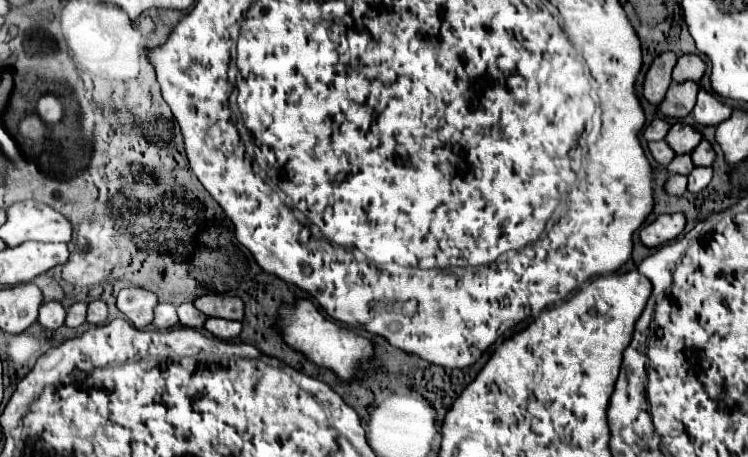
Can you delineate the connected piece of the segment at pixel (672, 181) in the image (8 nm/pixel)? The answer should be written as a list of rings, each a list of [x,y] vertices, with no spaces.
[[[672,174],[666,182],[666,190],[674,196],[684,196],[686,190],[688,190],[688,176],[678,176],[678,174]]]

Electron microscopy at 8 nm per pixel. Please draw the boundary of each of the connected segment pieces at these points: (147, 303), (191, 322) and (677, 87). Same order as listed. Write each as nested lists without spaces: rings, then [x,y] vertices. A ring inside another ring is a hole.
[[[130,286],[118,294],[118,310],[128,316],[136,328],[152,326],[154,308],[158,306],[158,296],[146,288]]]
[[[180,304],[178,318],[180,318],[180,324],[190,326],[190,328],[202,328],[204,322],[208,320],[208,316],[204,312],[200,312],[194,304]]]
[[[696,82],[672,84],[666,92],[666,98],[660,104],[660,110],[672,118],[686,118],[696,104],[696,92],[698,92]]]

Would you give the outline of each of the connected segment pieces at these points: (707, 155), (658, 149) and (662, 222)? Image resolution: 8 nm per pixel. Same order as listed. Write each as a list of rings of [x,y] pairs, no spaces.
[[[702,140],[692,152],[692,162],[696,166],[712,166],[714,158],[716,158],[716,152],[708,140]]]
[[[666,140],[650,142],[650,144],[648,144],[648,148],[650,148],[652,156],[656,158],[656,162],[658,162],[658,164],[662,164],[662,166],[668,166],[668,164],[670,164],[670,160],[676,156],[676,154],[674,154],[674,150],[672,150],[670,146],[666,146]]]
[[[680,212],[662,214],[652,224],[642,228],[640,240],[648,248],[658,248],[658,246],[664,246],[664,244],[676,240],[684,232],[684,228],[686,228],[686,216],[684,214],[680,214]]]

